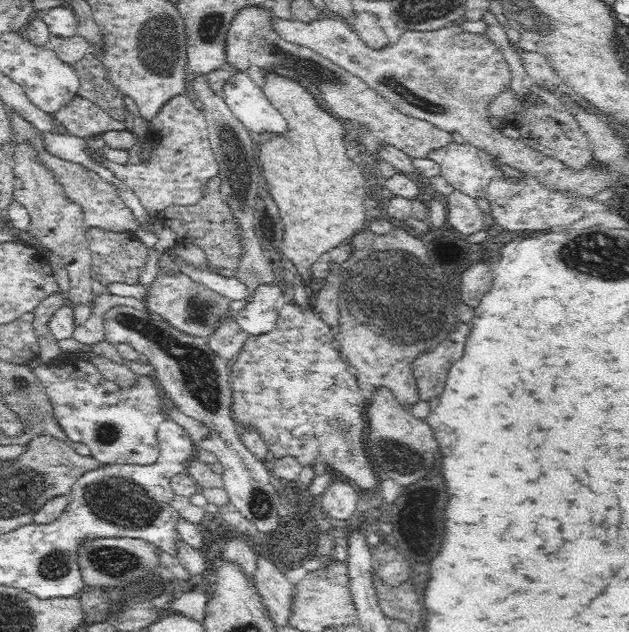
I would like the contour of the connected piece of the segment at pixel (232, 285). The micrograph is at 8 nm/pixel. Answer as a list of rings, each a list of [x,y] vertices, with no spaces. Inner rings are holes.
[[[178,258],[176,262],[182,268],[182,272],[192,278],[192,280],[198,281],[212,289],[212,291],[220,293],[228,298],[230,302],[250,299],[248,287],[236,277],[229,278],[219,274],[211,274],[206,270],[190,265],[182,265]]]

